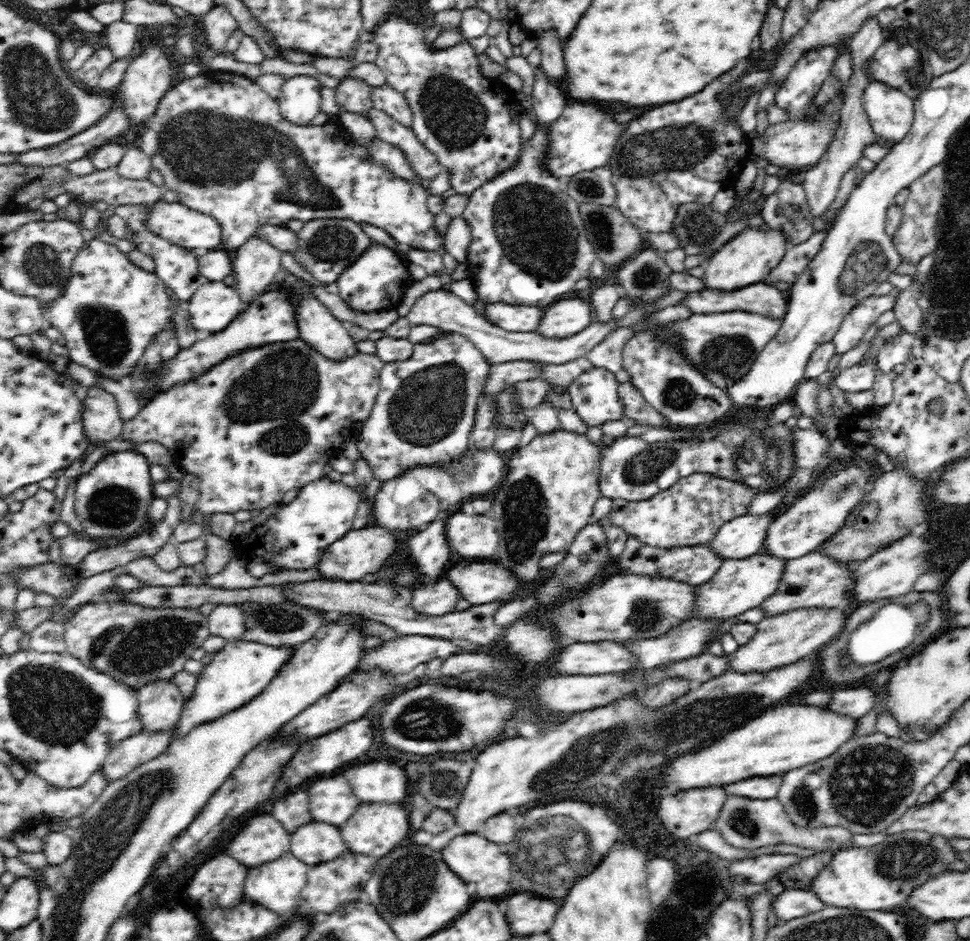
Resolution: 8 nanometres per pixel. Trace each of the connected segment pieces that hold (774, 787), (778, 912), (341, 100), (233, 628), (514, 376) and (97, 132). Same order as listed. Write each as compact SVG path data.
M783 775L774 776L754 776L746 780L738 780L732 784L720 784L719 786L726 791L726 794L742 796L746 798L774 798L777 796L782 784Z
M788 888L778 892L772 900L772 911L777 921L790 921L794 918L818 912L824 908L824 902L820 902L816 894L808 889Z
M346 76L334 86L335 100L338 106L338 114L348 112L362 115L366 121L371 122L370 112L374 110L372 101L374 87L365 80L355 76Z
M217 604L207 616L209 632L227 641L240 640L247 628L244 612L239 605Z
M517 360L497 364L492 375L487 378L484 393L487 391L489 392L487 396L490 396L490 394L500 392L508 384L540 379L546 365L548 364L532 360Z
M116 104L110 114L100 119L94 126L72 138L48 149L29 150L20 153L18 164L24 166L58 166L89 156L97 148L110 142L118 133L129 128L123 118L123 110Z

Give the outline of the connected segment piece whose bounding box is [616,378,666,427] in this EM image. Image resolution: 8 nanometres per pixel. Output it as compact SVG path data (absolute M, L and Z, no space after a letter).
M622 378L616 384L616 391L622 403L622 418L634 424L648 427L662 427L666 425L664 417L644 397L642 393L630 383Z

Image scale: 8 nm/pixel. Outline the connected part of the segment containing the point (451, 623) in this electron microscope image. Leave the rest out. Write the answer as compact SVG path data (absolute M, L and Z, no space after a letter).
M312 580L309 582L294 582L281 585L282 595L286 597L286 602L304 607L319 608L331 613L360 614L365 618L370 618L378 623L382 623L388 628L398 633L398 636L418 635L444 640L469 640L477 644L492 644L499 640L501 626L494 623L494 614L506 603L498 600L493 603L481 605L471 605L464 611L454 611L442 616L420 615L410 607L411 591L397 590L389 582L375 584L370 580L346 582L331 582L330 580Z

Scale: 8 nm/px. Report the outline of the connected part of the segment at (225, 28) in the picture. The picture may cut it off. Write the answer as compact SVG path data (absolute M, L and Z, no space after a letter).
M216 5L214 10L205 14L199 22L204 31L204 42L210 50L216 54L226 54L230 51L226 49L228 38L234 29L239 25L223 6Z

